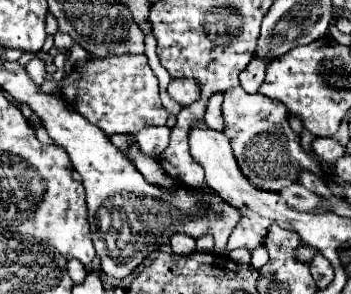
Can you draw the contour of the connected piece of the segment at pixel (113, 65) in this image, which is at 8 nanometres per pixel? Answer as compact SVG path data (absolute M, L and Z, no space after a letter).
M110 55L110 57L90 57L80 67L74 67L70 75L60 81L62 97L92 125L100 127L108 137L116 133L132 133L132 129L144 129L150 125L166 125L168 113L162 107L158 95L158 79L148 67L146 55Z

